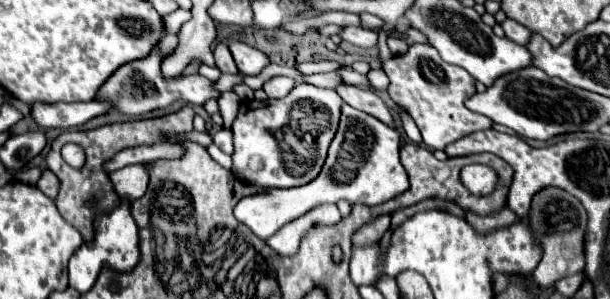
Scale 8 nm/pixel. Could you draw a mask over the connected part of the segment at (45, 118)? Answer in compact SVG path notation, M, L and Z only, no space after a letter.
M87 101L87 103L33 103L31 105L31 117L45 129L67 129L83 125L85 121L103 115L107 111L107 105L99 101Z

